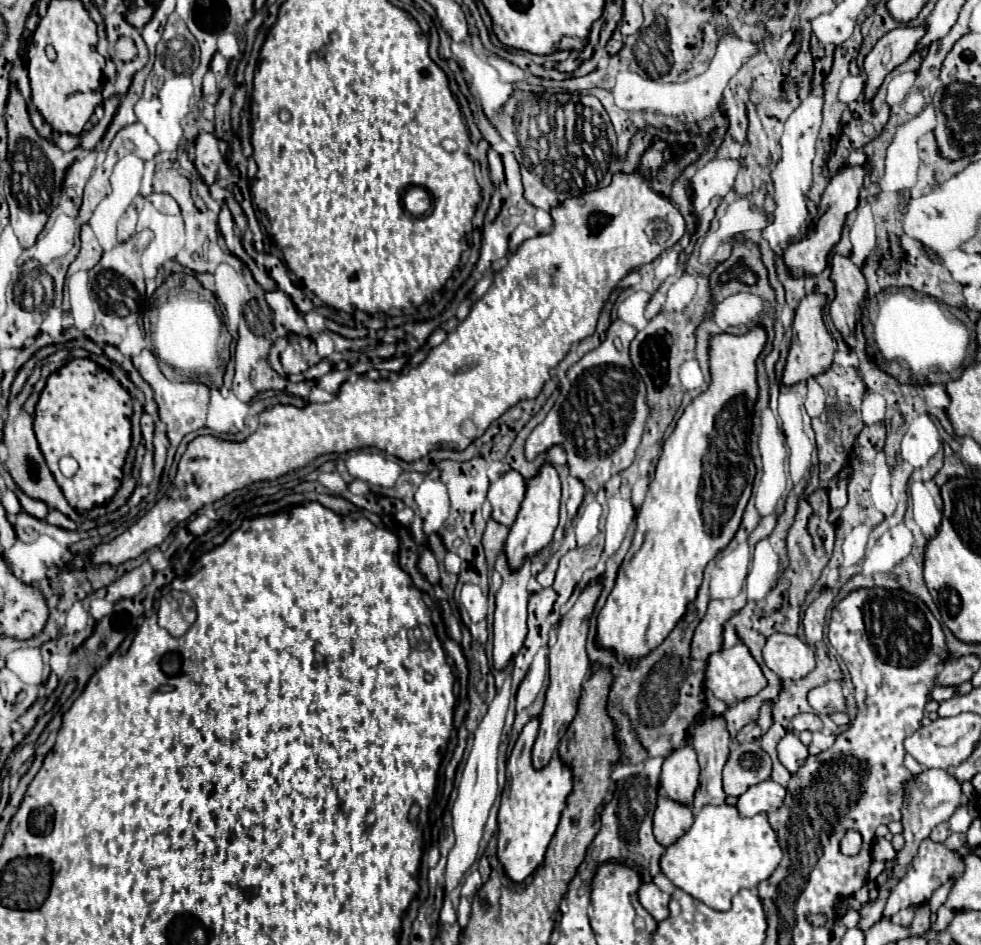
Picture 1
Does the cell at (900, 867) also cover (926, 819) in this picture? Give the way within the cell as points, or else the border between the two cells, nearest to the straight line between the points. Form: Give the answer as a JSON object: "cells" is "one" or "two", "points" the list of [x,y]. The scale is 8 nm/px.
{"cells":"one","points":[[920,834]]}

